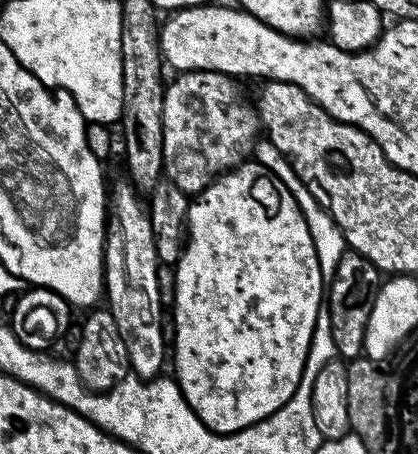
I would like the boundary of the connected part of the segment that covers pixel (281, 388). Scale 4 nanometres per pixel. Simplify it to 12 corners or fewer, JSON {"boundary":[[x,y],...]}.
{"boundary":[[243,162],[184,215],[172,364],[212,432],[299,391],[324,264]]}

